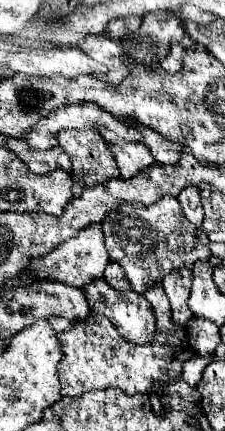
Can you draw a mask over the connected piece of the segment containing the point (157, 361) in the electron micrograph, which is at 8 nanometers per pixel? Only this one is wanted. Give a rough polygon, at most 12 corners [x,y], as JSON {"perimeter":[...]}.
{"perimeter":[[161,282],[155,344],[91,312],[57,334],[62,396],[161,394],[195,356]]}

